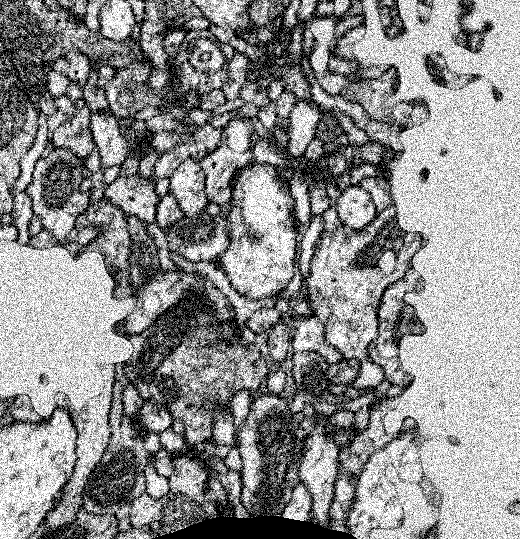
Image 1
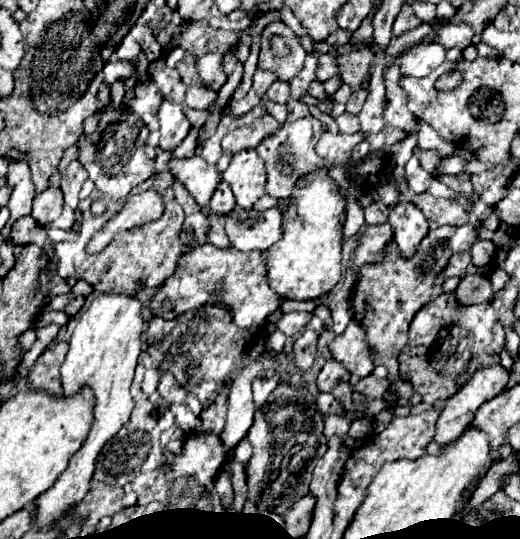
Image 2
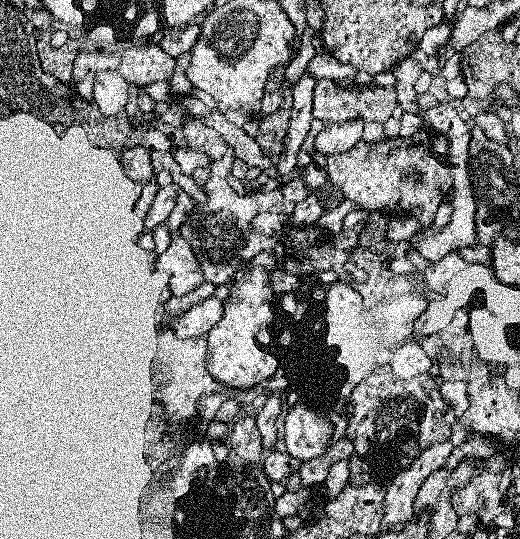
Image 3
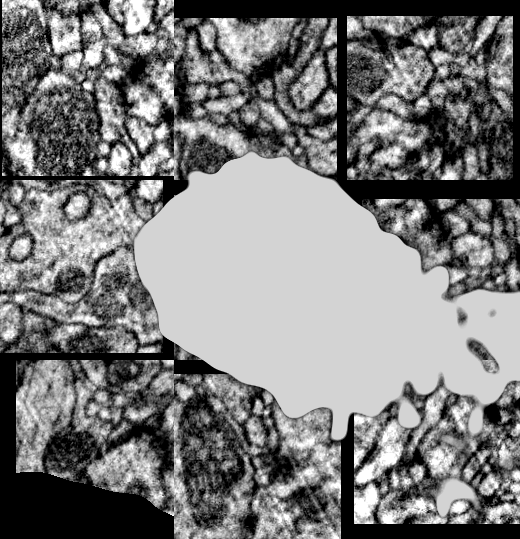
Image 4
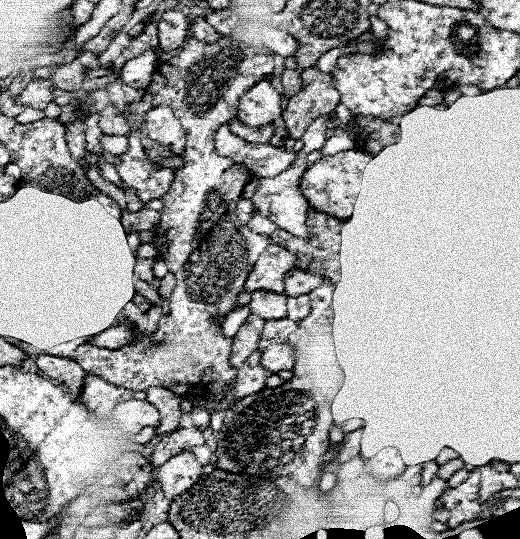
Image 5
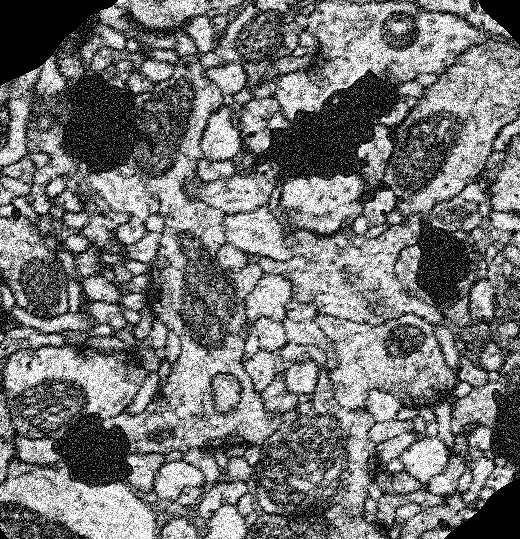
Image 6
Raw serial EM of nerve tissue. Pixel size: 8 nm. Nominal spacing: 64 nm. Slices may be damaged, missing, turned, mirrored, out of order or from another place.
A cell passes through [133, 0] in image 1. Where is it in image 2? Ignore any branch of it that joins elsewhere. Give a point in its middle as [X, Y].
[228, 1]

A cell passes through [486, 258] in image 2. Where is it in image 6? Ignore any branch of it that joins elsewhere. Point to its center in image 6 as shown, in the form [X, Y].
[156, 69]

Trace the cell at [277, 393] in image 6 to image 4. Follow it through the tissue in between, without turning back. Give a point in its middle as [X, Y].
[110, 106]

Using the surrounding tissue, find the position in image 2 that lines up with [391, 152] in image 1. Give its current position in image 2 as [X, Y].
[451, 170]

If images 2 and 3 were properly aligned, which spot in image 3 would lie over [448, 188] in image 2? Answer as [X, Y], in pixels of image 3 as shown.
[379, 260]

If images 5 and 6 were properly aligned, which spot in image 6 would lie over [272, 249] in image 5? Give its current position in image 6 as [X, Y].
[263, 282]

